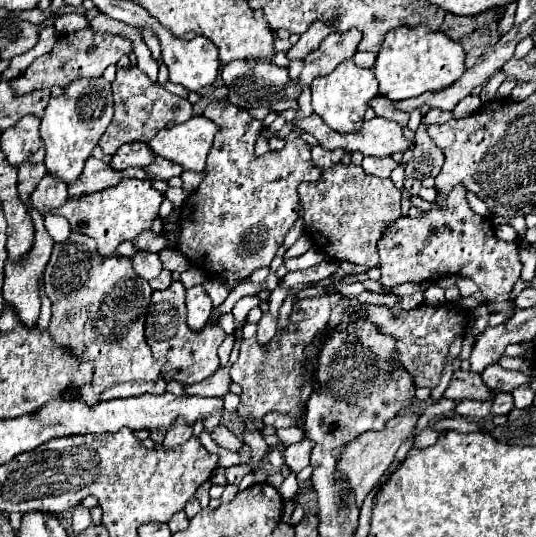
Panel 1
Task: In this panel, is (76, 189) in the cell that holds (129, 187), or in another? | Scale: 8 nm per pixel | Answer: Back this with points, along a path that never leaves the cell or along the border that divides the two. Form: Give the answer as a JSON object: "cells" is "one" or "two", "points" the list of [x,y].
{"cells":"two","points":[[68,197],[100,192],[105,190],[105,188],[117,185],[123,178],[150,179]]}

